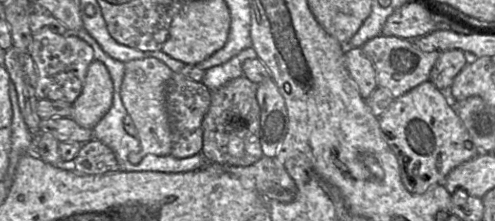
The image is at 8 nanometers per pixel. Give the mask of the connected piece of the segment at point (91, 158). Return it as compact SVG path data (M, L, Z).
M93 139L83 144L70 166L82 175L103 175L119 170L113 151Z

